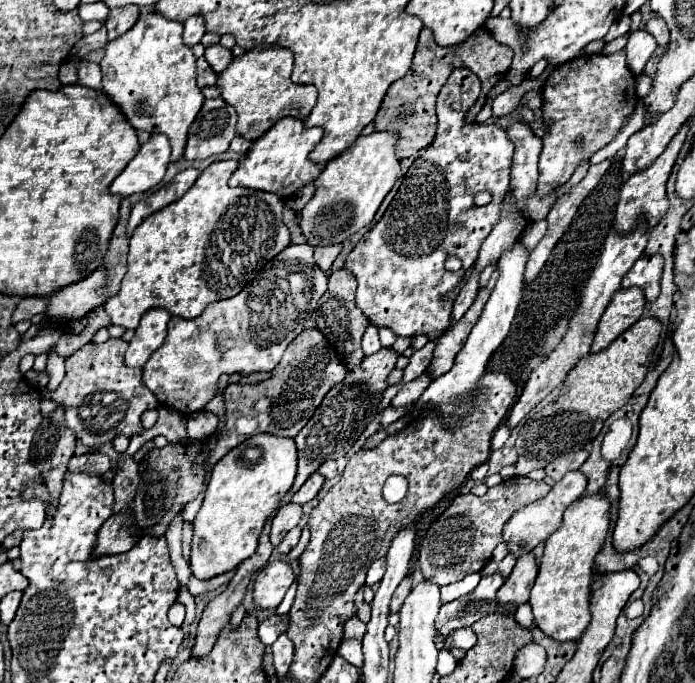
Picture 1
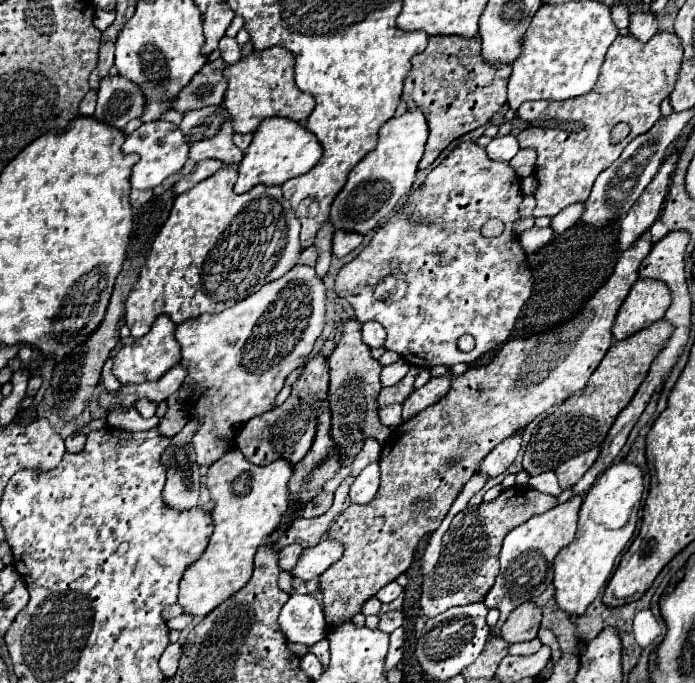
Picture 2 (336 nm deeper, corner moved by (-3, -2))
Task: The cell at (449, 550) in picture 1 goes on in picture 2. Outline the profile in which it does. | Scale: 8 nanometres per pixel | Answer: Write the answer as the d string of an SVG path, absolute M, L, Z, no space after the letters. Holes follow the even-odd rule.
M510 487L504 489L492 503L480 503L458 513L444 535L442 555L436 569L432 569L422 583L420 607L426 617L436 617L452 607L480 603L494 585L498 573L498 553L502 539L530 517L540 515L554 507L556 497L540 493L532 487Z

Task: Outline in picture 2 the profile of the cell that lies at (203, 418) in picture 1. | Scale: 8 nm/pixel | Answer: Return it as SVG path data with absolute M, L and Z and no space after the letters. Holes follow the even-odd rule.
M238 449L226 453L216 465L208 469L208 491L216 501L212 511L214 535L196 565L192 565L182 581L178 605L186 615L206 617L214 607L224 603L236 591L240 591L254 569L254 553L264 537L270 537L280 517L288 509L288 479L292 477L292 465L288 461L274 461L272 465L252 465Z

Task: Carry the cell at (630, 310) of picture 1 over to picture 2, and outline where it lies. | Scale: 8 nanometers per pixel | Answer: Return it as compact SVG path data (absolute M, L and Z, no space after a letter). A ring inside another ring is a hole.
M638 279L622 303L616 323L612 327L614 339L622 341L636 331L650 327L664 317L672 303L672 293L664 281Z

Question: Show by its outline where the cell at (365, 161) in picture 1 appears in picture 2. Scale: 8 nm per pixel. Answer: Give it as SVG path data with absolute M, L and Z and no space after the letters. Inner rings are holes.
M408 109L400 117L388 119L380 127L378 145L370 151L348 175L344 189L338 193L336 201L332 203L330 223L334 229L346 229L366 235L372 231L380 219L384 219L404 197L416 179L418 163L424 153L424 145L428 139L428 123L420 109Z

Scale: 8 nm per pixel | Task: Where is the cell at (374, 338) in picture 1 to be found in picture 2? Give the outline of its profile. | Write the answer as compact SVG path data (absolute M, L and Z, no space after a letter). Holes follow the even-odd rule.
M368 321L368 323L364 323L362 339L368 347L382 347L384 339L386 339L386 329L376 321Z

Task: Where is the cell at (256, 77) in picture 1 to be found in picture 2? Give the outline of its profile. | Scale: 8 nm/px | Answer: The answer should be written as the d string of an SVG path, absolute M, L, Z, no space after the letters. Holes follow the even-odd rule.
M270 47L266 51L252 51L238 63L224 69L228 79L228 91L224 107L232 115L232 127L236 133L254 133L258 125L268 117L288 117L304 123L314 109L314 97L304 93L294 83L294 59L282 47Z

